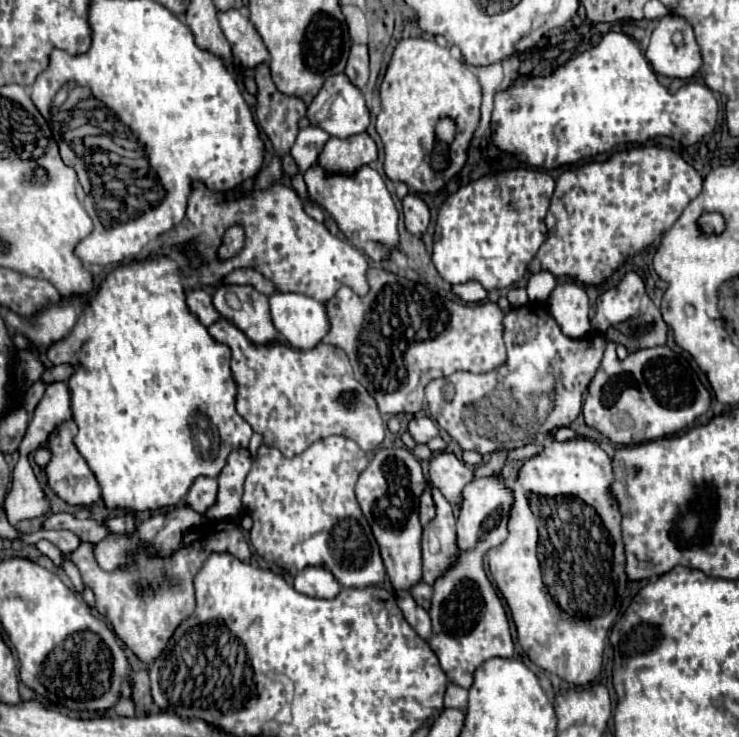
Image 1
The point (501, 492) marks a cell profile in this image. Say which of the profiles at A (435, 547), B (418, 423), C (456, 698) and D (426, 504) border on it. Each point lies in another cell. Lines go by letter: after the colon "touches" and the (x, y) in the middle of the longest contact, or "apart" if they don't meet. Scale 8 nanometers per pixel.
A: touches (457, 546)
B: apart
C: touches (457, 684)
D: apart

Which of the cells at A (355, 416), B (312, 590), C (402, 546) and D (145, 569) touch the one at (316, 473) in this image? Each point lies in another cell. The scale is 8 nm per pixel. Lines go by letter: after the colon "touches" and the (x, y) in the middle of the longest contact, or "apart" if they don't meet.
A: touches (315, 442)
B: touches (323, 568)
C: touches (367, 519)
D: touches (250, 546)

